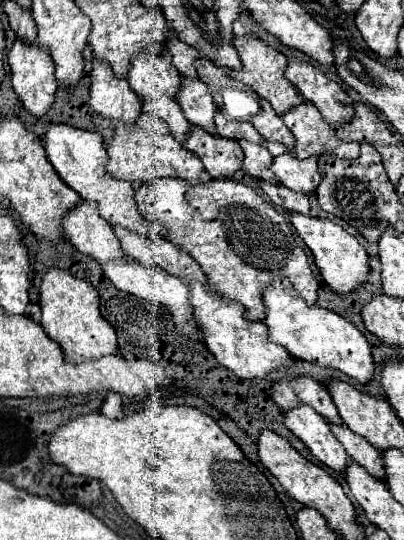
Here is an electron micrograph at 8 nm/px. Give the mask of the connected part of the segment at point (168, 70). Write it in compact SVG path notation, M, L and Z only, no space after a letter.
M147 50L137 52L131 58L127 80L139 96L167 94L175 98L179 88L179 72L171 64L171 56L167 52L161 56L151 56Z

